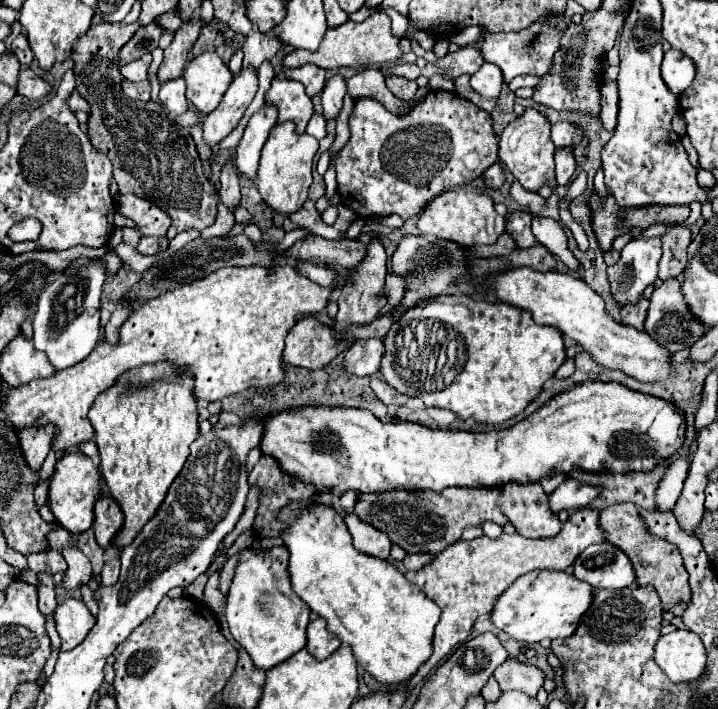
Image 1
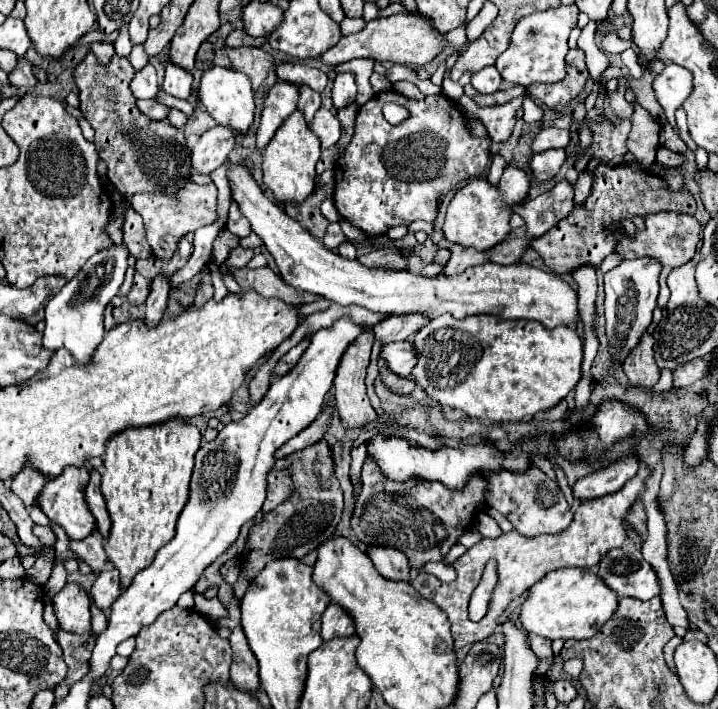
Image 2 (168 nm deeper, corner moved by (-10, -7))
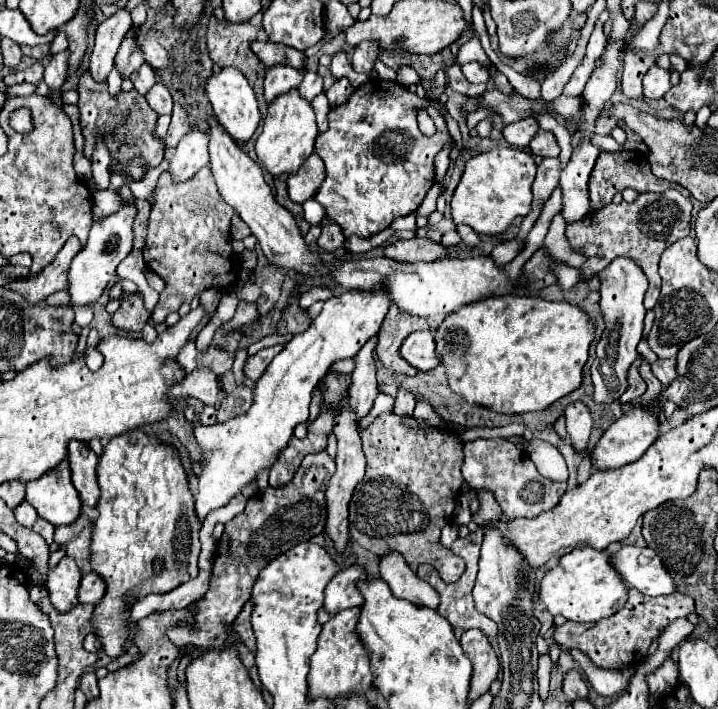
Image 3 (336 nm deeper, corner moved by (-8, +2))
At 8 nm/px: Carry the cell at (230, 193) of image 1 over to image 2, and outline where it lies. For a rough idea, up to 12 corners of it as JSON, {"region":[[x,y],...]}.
{"region":[[231,203],[227,229],[239,239],[251,233],[237,203]]}

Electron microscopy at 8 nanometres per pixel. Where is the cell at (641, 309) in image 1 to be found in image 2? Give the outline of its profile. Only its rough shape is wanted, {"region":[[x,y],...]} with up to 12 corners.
{"region":[[645,333],[623,371],[633,387],[653,387],[659,367]]}

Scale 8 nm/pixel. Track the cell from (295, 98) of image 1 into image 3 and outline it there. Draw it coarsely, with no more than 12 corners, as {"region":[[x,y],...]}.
{"region":[[305,72],[299,84],[301,98],[311,102],[323,92],[323,78]]}

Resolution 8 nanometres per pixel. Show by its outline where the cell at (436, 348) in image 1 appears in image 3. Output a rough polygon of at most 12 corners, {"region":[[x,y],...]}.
{"region":[[497,296],[413,332],[401,356],[501,414],[581,384],[593,324]]}

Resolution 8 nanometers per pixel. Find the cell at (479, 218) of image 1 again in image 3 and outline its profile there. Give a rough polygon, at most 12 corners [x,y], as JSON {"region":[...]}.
{"region":[[493,148],[465,164],[455,224],[501,234],[531,212],[535,162]]}

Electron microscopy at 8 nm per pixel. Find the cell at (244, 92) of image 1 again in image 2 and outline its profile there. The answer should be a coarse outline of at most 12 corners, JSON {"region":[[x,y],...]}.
{"region":[[221,125],[191,149],[191,169],[211,175],[227,161],[235,131]]}

